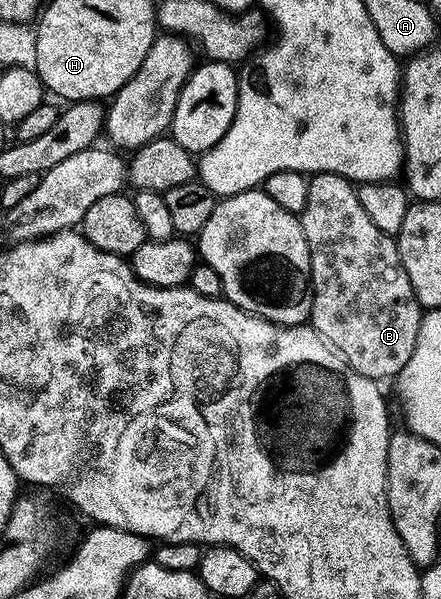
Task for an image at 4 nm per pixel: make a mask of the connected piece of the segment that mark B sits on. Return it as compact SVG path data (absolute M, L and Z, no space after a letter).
M333 172L308 176L306 206L298 215L310 246L310 324L358 374L377 382L391 381L414 354L422 309L402 270L395 239L370 222L356 190L353 181Z

